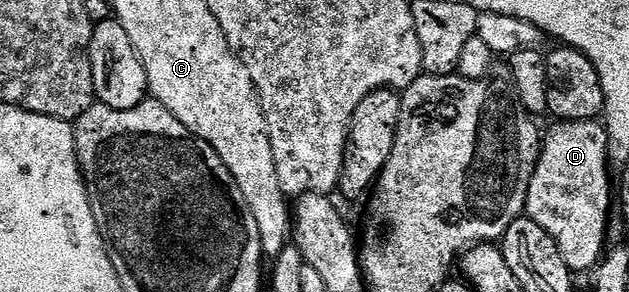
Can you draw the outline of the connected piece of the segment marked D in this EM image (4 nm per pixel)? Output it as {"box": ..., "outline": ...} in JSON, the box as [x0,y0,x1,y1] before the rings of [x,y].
{"box":[525,119,613,273],"outline":[[[569,119],[554,125],[546,128],[541,139],[525,215],[553,237],[570,271],[591,273],[605,254],[607,210],[611,207],[613,167],[607,158],[607,128],[594,119]]]}

